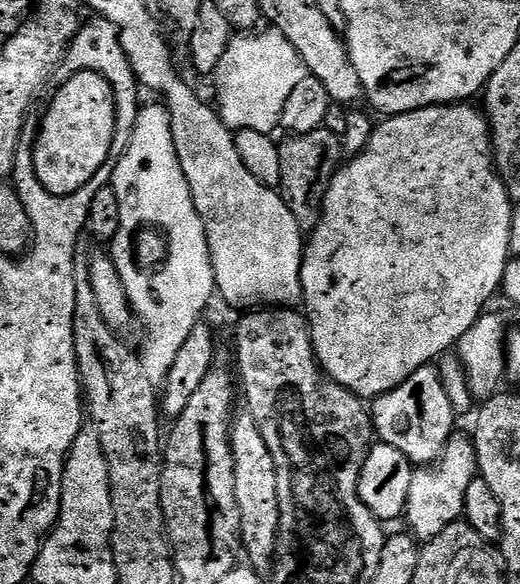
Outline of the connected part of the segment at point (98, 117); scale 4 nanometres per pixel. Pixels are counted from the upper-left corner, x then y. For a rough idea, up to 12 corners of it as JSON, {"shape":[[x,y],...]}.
{"shape":[[97,71],[56,89],[34,166],[54,196],[91,181],[116,129]]}

